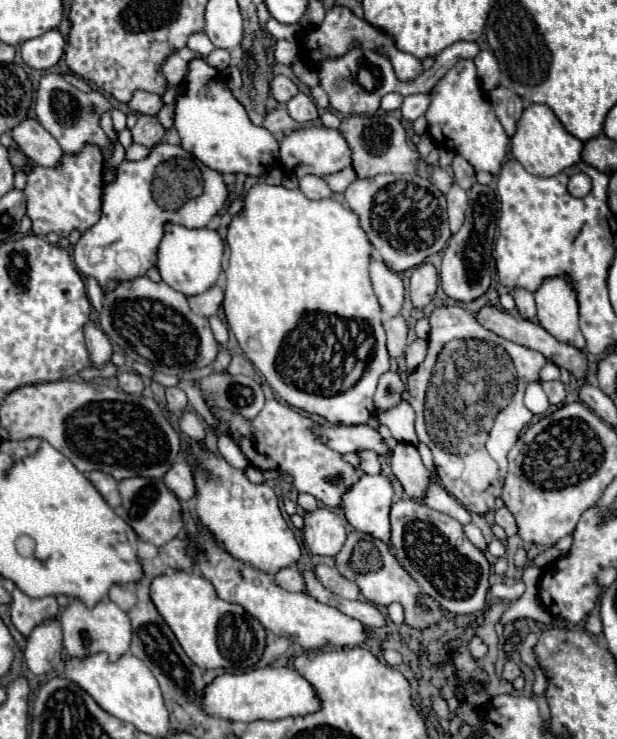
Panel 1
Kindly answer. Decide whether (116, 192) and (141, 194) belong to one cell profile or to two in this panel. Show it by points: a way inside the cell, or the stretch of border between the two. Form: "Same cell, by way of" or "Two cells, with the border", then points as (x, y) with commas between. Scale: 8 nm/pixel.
Same cell, by way of (128, 194)

